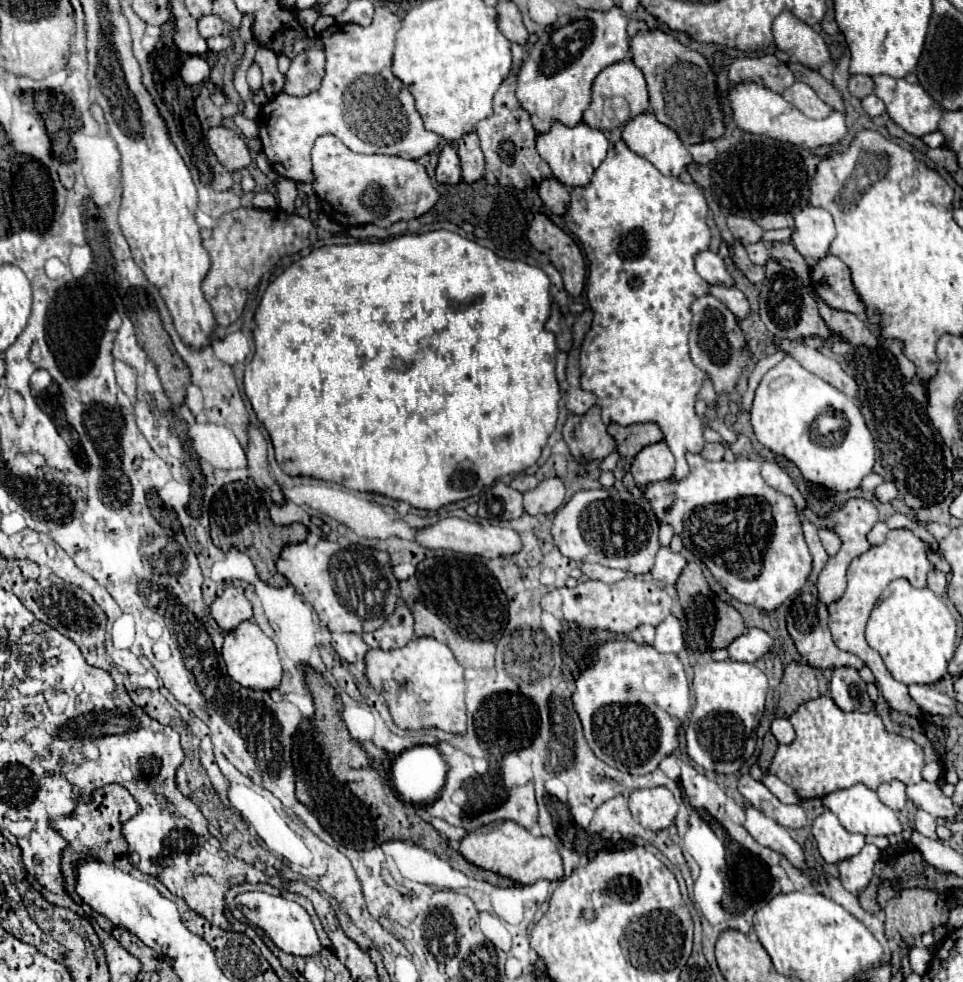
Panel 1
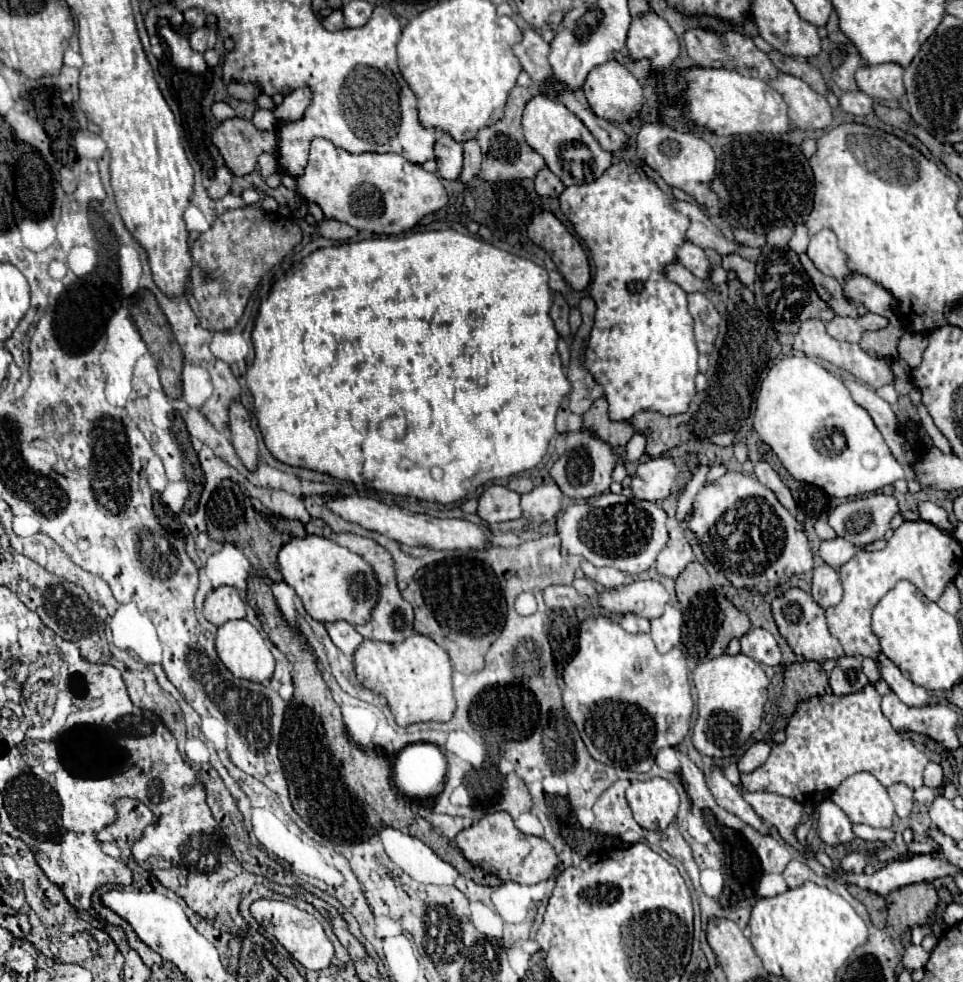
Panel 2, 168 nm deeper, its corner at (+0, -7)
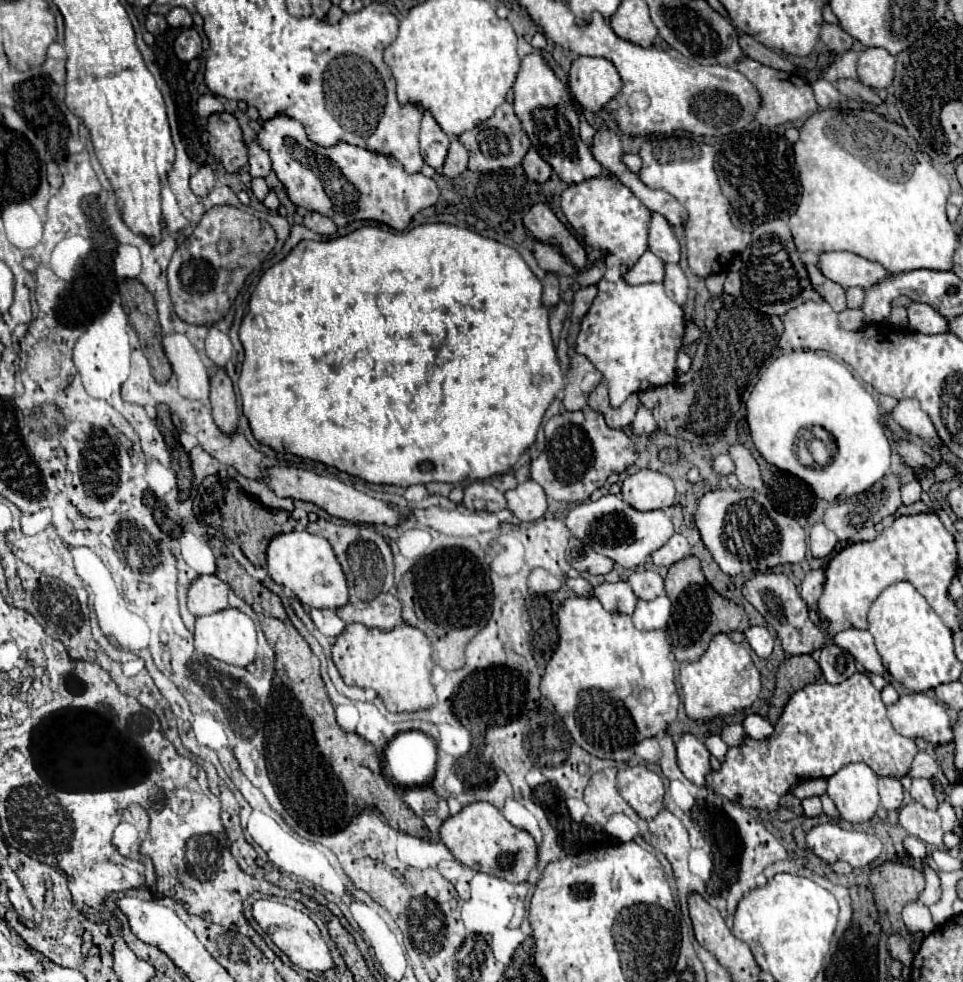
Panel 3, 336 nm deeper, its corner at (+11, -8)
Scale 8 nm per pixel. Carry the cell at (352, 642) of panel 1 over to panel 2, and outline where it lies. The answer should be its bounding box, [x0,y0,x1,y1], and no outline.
[326,621,362,655]

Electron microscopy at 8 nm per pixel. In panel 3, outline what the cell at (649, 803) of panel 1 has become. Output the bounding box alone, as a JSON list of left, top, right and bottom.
[617,766,663,820]

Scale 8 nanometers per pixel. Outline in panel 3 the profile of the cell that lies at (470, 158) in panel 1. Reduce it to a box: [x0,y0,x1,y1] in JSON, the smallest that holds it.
[441,138,469,178]

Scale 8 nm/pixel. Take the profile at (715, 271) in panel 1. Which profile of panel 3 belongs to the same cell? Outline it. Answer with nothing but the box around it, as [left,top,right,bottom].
[649,214,681,264]

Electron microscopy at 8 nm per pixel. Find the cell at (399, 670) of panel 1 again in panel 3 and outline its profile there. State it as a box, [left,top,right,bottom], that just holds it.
[333,626,437,712]

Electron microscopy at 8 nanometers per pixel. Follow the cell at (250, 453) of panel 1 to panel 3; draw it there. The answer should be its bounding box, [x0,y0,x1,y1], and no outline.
[211,368,237,436]

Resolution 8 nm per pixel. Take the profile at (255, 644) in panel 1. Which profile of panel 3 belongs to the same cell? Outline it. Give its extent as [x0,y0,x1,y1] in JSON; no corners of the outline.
[195,608,257,668]

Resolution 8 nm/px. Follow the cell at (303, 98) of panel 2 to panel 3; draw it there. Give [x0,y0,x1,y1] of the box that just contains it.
[257,114,439,230]

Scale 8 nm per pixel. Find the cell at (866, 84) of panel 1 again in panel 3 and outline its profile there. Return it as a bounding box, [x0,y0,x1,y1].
[857,48,895,90]

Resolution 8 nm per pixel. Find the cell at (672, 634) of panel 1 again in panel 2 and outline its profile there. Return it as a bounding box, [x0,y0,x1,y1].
[650,605,682,653]

